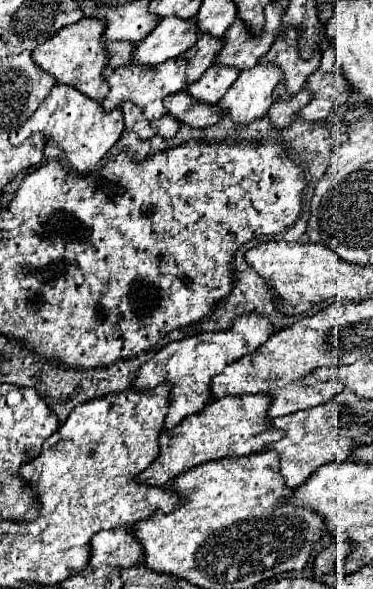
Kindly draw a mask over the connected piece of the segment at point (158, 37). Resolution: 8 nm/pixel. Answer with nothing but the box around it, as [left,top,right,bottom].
[130,17,198,65]

